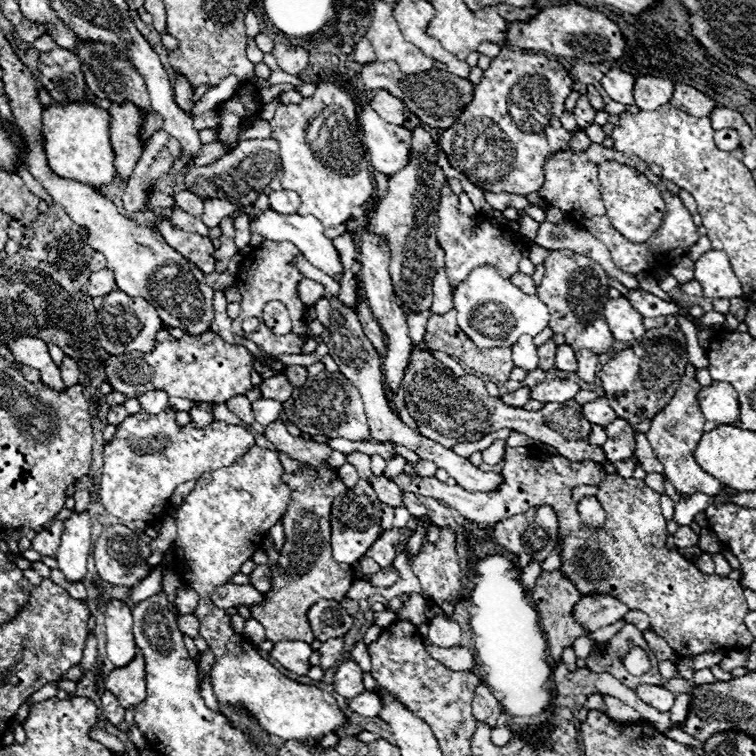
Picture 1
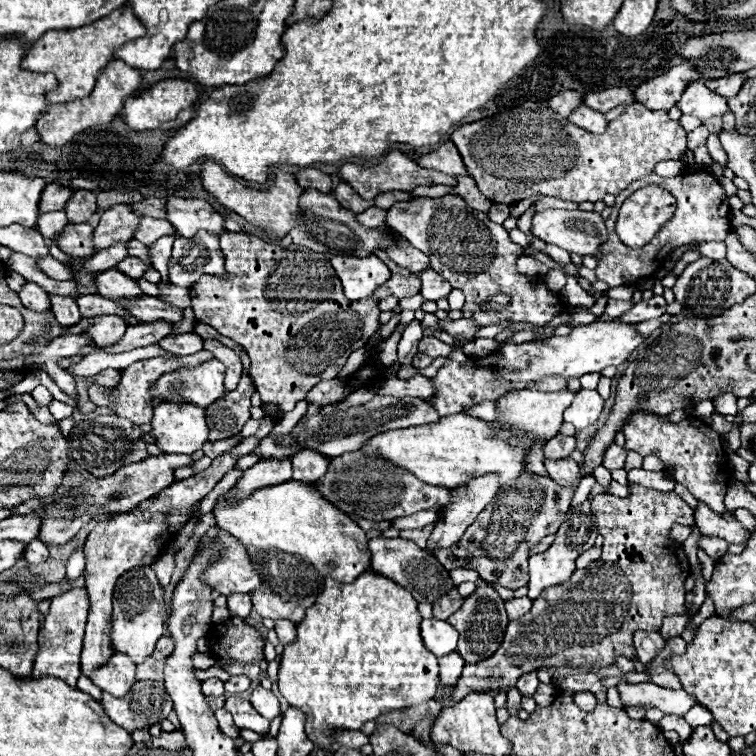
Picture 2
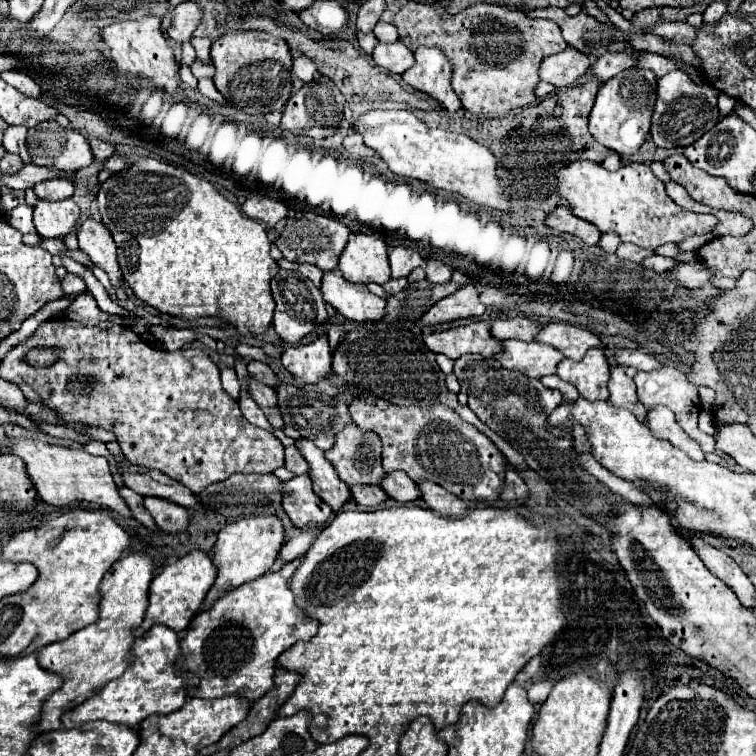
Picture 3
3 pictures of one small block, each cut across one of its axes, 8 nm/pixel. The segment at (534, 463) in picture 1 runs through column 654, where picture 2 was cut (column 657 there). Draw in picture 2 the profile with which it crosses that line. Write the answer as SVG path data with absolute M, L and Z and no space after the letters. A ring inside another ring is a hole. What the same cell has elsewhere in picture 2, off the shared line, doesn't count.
M630 484L632 494L628 498L618 498L612 494L598 494L592 498L592 512L598 520L598 532L604 536L602 556L598 562L592 562L584 570L576 570L572 578L562 586L552 586L544 590L534 602L532 610L510 622L504 634L504 642L496 650L494 656L478 662L464 664L464 670L458 678L456 688L442 698L442 706L456 704L456 700L468 696L468 692L492 692L506 690L516 684L522 674L538 672L540 668L550 666L570 666L570 668L590 668L600 670L614 664L616 656L624 656L628 660L636 658L636 650L632 646L632 634L636 630L660 632L660 624L664 616L678 616L686 612L686 590L684 582L690 572L688 558L680 542L670 538L672 524L694 524L692 508L674 492L658 492L652 488L644 488L638 484Z

